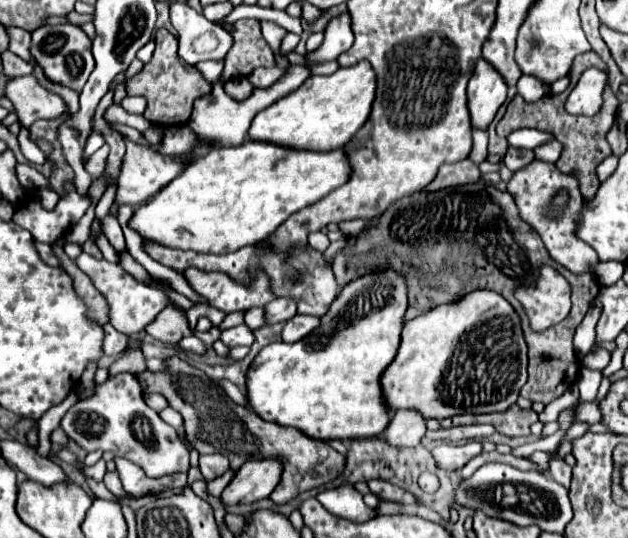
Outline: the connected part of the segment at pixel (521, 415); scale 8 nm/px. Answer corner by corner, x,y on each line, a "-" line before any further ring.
508,407
502,413
490,413
490,415
454,415
454,417
442,419
440,423
442,423
442,427
488,423
506,437
520,437
520,435
530,435
530,425
534,423
534,411

